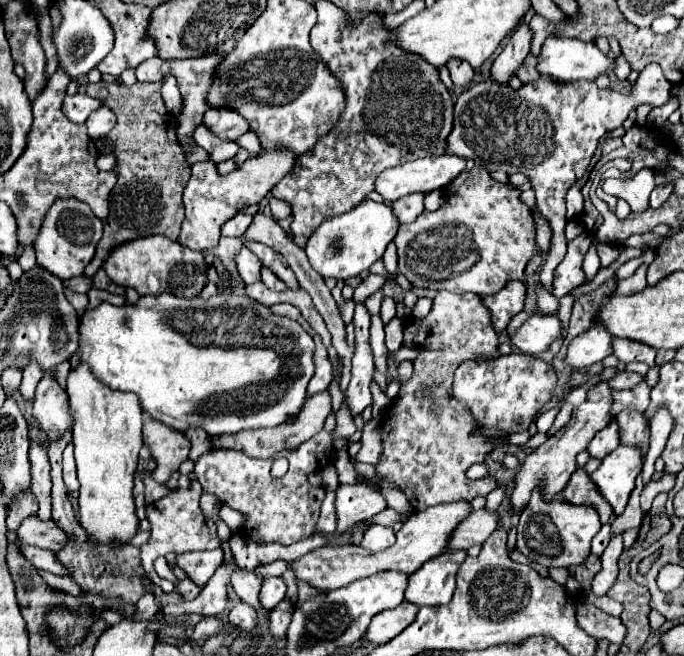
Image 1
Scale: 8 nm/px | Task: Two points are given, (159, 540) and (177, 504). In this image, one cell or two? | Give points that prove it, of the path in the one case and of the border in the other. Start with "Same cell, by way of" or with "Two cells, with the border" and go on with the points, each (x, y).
Same cell, by way of (167, 522)

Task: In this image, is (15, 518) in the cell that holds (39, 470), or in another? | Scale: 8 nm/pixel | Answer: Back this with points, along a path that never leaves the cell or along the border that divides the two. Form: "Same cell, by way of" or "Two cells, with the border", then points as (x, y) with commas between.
Two cells, with the border (29, 490), (32, 491), (32, 493), (35, 495), (35, 498), (37, 499), (37, 502), (39, 503), (37, 516)

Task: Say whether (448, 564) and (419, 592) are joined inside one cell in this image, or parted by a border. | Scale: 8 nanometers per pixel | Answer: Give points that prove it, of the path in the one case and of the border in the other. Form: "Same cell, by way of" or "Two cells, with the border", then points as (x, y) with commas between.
Same cell, by way of (421, 580)

